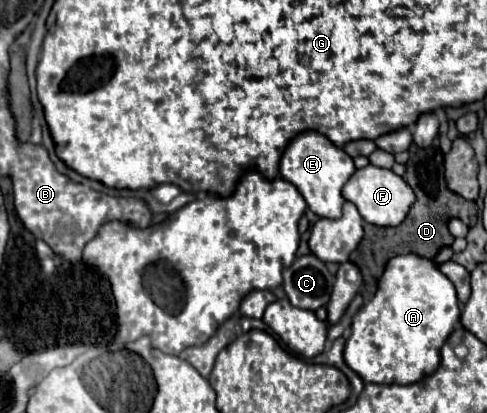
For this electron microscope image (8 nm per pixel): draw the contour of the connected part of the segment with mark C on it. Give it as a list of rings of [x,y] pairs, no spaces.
[[[313,254],[297,258],[283,270],[283,288],[291,304],[315,312],[325,306],[331,296],[335,276]]]

